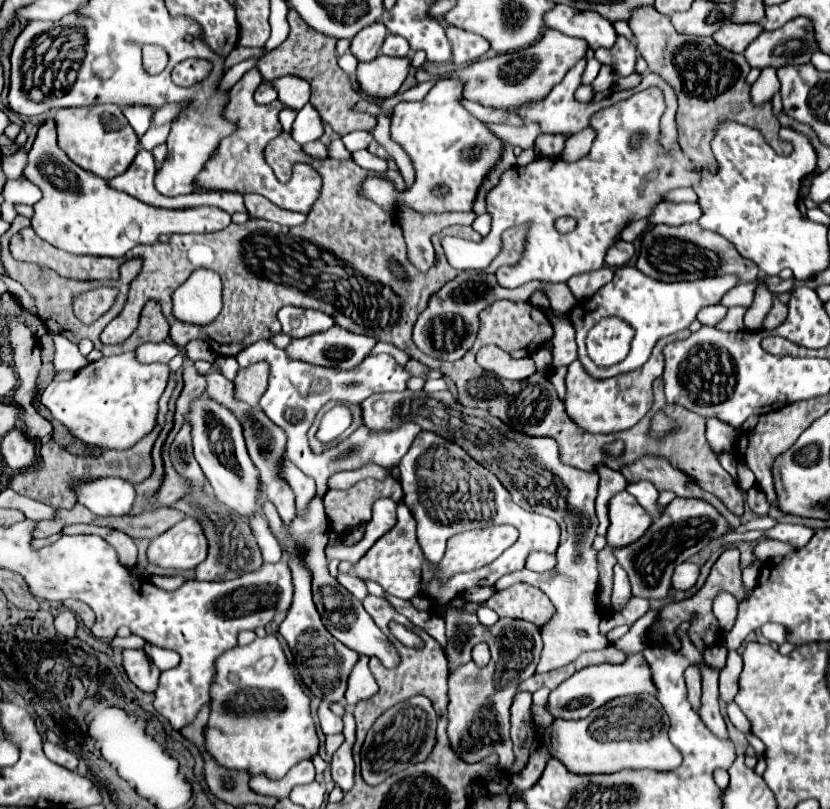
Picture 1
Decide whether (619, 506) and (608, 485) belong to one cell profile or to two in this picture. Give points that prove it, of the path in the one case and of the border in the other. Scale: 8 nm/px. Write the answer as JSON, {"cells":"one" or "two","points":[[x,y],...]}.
{"cells":"two","points":[[606,536],[610,526],[608,515],[609,502],[615,494],[626,491]]}

